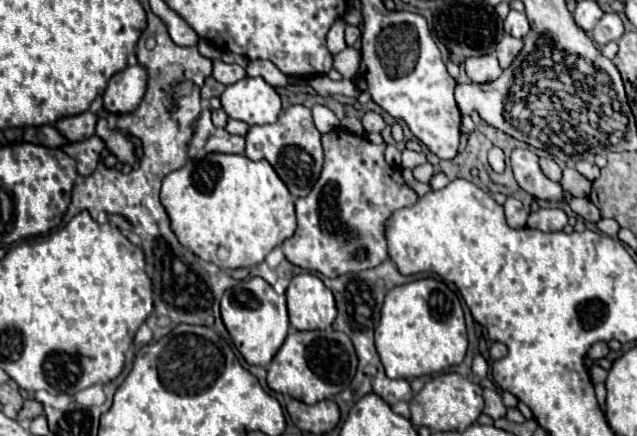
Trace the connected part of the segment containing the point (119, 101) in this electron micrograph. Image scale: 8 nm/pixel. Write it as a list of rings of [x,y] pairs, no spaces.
[[[141,65],[127,67],[125,71],[113,75],[103,93],[103,103],[109,113],[131,113],[141,103],[147,89],[147,69]]]

